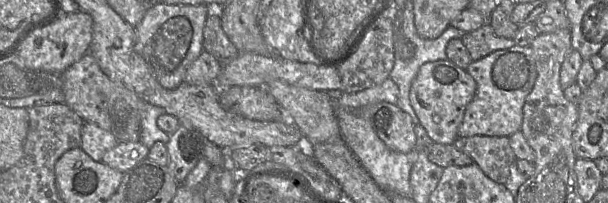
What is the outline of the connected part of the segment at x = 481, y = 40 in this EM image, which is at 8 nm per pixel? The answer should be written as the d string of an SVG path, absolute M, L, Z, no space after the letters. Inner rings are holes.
M485 23L475 31L465 33L461 40L472 61L479 60L494 51L514 46L513 38L497 36L489 23Z

